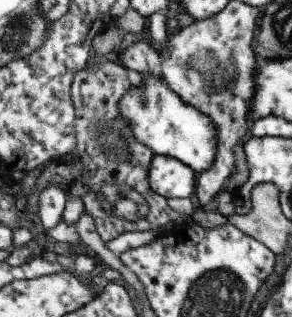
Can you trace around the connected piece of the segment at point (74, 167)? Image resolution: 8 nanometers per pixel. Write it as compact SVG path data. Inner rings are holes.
M96 56L93 59L93 67L85 67L74 73L70 86L70 99L74 110L74 137L76 145L74 151L55 157L41 169L36 178L34 190L27 195L25 205L21 209L28 213L38 212L39 192L49 182L59 182L66 196L79 198L84 206L85 214L91 216L95 223L96 233L104 242L127 233L127 231L149 231L163 224L190 224L189 216L175 213L166 205L164 197L151 191L147 179L147 170L153 153L143 145L140 145L131 136L127 129L127 123L118 115L118 100L129 90L131 85L127 82L124 67L120 66L112 57ZM105 183L123 183L129 185L143 197L148 206L148 214L142 219L126 220L118 219L101 208L95 195L99 193L99 187Z

